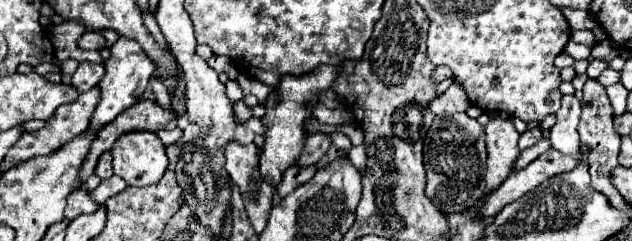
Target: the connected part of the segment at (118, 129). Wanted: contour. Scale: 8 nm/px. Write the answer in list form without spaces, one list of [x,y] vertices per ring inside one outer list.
[[[141,99],[137,101],[133,107],[129,107],[129,111],[117,115],[117,119],[113,119],[113,123],[107,123],[105,129],[101,129],[101,133],[97,135],[97,139],[91,145],[91,151],[81,167],[81,181],[85,183],[87,177],[95,171],[97,159],[103,151],[111,149],[113,143],[117,141],[117,137],[129,133],[129,131],[159,131],[165,129],[169,123],[177,121],[179,113],[175,109],[163,109],[157,101],[151,99]]]

